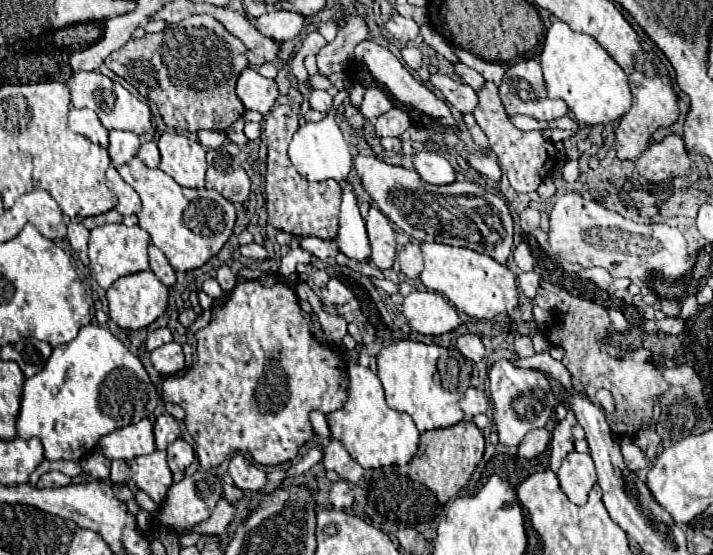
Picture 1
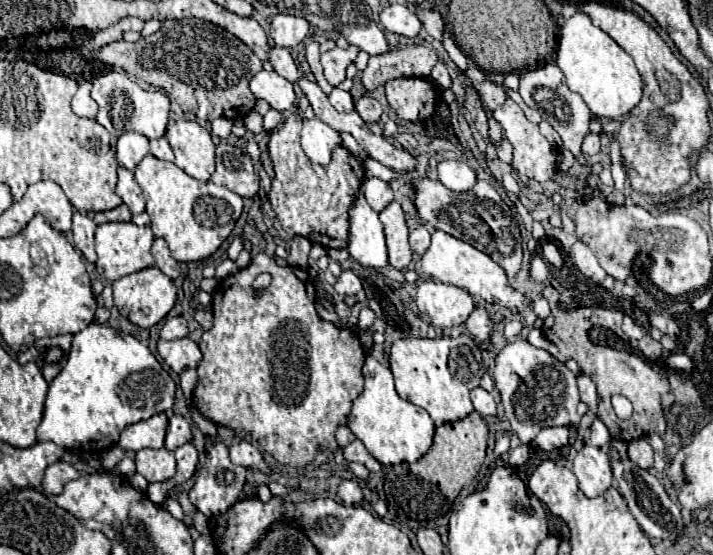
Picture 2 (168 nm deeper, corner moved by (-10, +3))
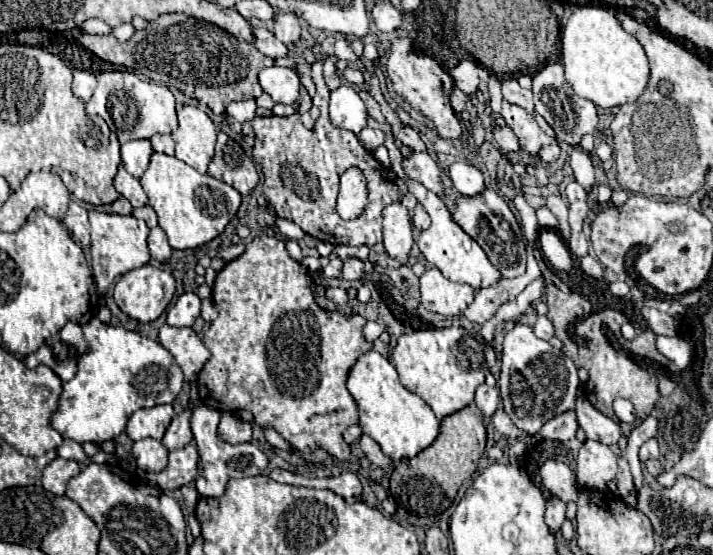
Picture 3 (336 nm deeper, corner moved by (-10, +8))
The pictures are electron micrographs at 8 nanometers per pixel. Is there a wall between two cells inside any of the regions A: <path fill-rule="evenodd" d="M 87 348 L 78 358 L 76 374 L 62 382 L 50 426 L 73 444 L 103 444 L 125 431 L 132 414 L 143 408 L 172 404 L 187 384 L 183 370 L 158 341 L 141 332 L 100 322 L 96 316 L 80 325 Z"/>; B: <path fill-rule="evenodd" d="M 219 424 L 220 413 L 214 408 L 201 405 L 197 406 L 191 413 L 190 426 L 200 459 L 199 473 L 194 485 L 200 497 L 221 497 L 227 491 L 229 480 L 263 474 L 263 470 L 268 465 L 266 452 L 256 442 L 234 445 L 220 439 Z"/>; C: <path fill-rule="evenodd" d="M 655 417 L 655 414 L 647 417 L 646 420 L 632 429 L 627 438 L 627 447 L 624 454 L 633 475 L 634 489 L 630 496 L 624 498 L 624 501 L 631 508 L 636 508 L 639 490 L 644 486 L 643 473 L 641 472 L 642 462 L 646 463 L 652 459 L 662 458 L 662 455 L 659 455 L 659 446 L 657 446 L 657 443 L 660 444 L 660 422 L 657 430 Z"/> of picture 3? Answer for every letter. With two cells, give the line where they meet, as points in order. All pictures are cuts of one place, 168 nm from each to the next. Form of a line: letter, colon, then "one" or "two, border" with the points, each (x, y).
A: one
B: one
C: two, border (658, 438), (650, 437), (640, 446), (638, 457), (641, 462)

